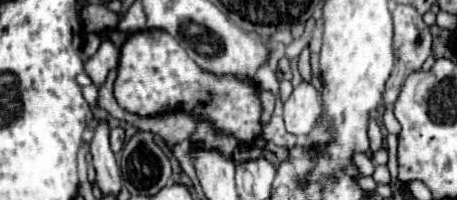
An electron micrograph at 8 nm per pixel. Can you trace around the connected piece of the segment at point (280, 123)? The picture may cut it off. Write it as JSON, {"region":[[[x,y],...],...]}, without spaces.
{"region":[[[279,99],[276,102],[270,124],[264,126],[262,136],[266,142],[274,142],[278,146],[286,146],[286,148],[296,146],[296,138],[284,130],[283,105]]]}

